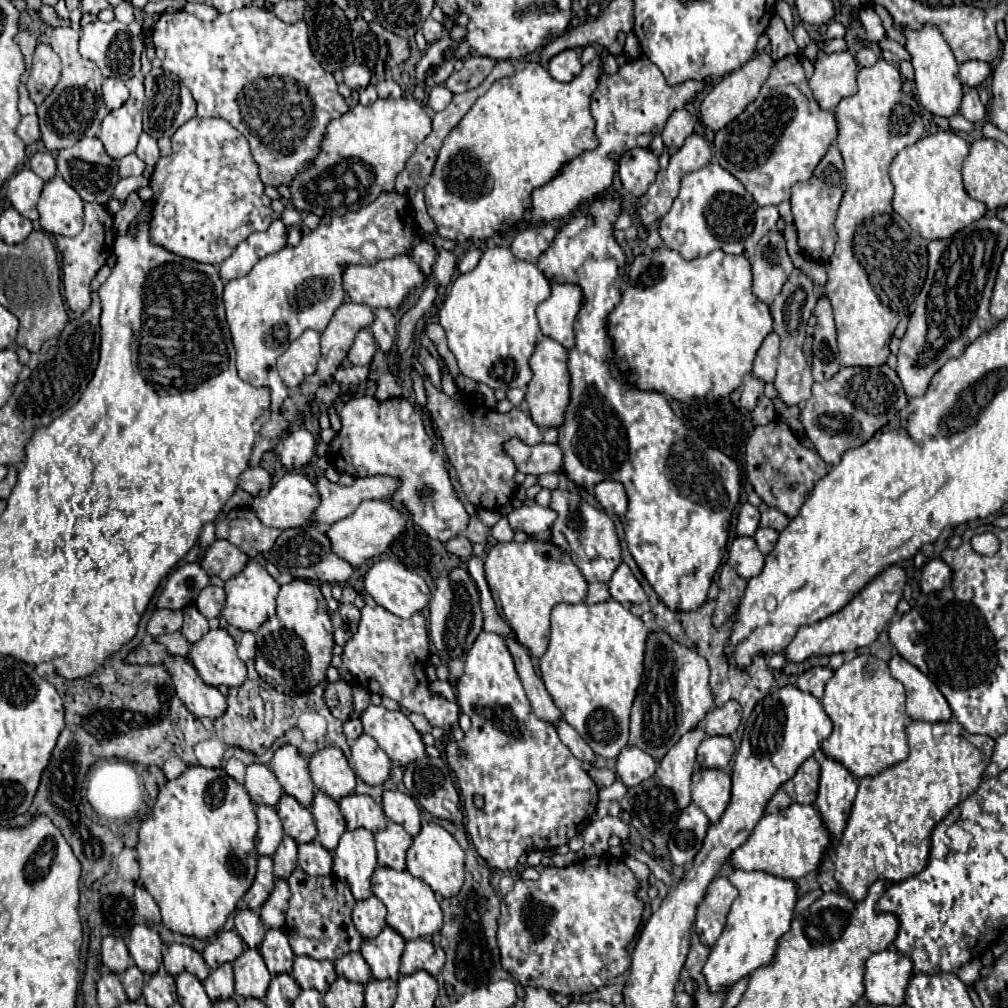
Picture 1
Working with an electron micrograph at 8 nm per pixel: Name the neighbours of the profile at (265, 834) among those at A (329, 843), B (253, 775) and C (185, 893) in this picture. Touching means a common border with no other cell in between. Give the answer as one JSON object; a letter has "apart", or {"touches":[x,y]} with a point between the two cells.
{"A":"apart","B":{"touches":[265,804]},"C":{"touches":[256,830]}}

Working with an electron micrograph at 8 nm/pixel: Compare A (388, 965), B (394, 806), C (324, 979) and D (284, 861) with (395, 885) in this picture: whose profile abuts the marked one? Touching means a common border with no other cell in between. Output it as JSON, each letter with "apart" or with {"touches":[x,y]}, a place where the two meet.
{"A":{"touches":[397,932]},"B":"apart","C":"apart","D":"apart"}

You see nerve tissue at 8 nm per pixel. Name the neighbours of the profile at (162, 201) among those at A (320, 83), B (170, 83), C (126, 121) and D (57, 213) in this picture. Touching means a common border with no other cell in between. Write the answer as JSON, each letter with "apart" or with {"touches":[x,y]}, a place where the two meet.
{"A":{"touches":[243,137]},"B":{"touches":[182,125]},"C":"apart","D":"apart"}

